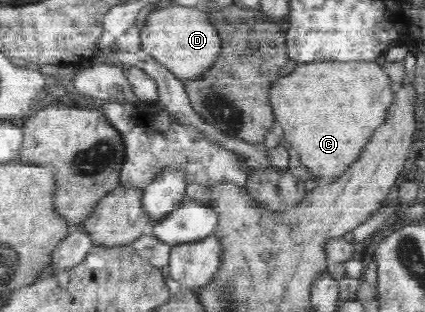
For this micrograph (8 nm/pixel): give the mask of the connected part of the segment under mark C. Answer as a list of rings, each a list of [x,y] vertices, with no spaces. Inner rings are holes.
[[[316,61],[295,65],[295,71],[273,83],[269,91],[275,125],[283,129],[284,142],[297,149],[304,166],[322,182],[333,182],[360,158],[359,155],[371,143],[377,129],[386,124],[396,92],[391,89],[393,85],[384,68],[376,62]]]

